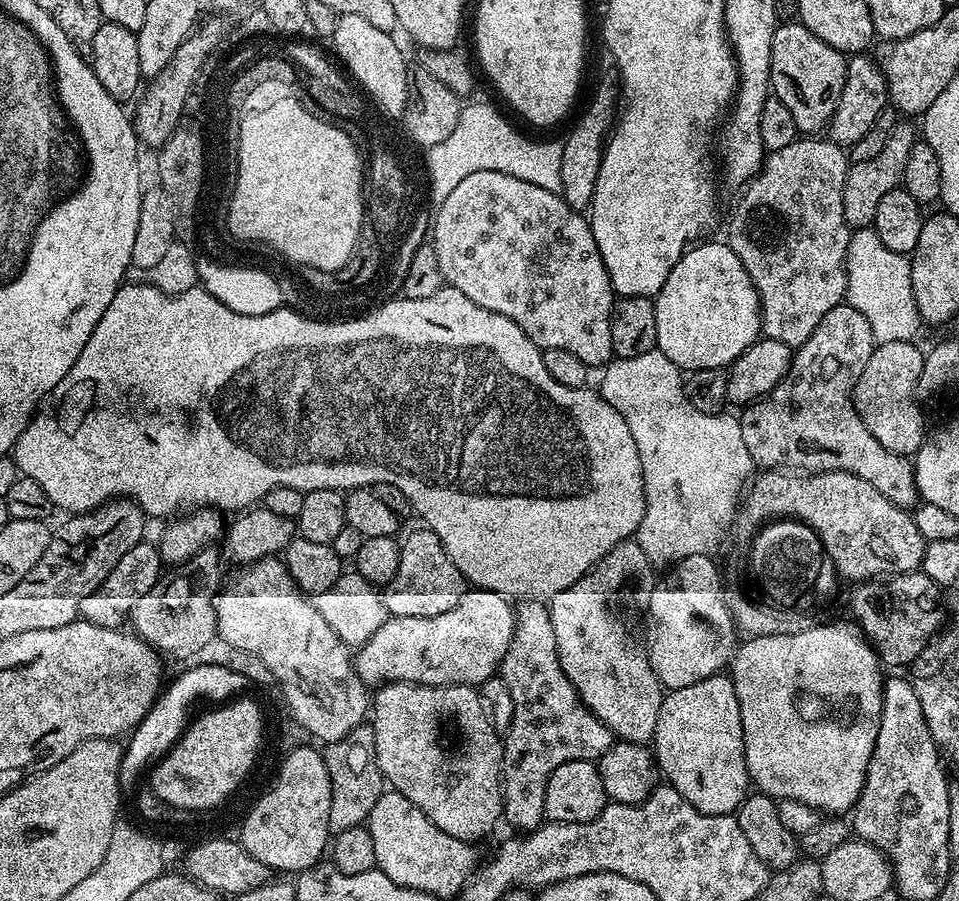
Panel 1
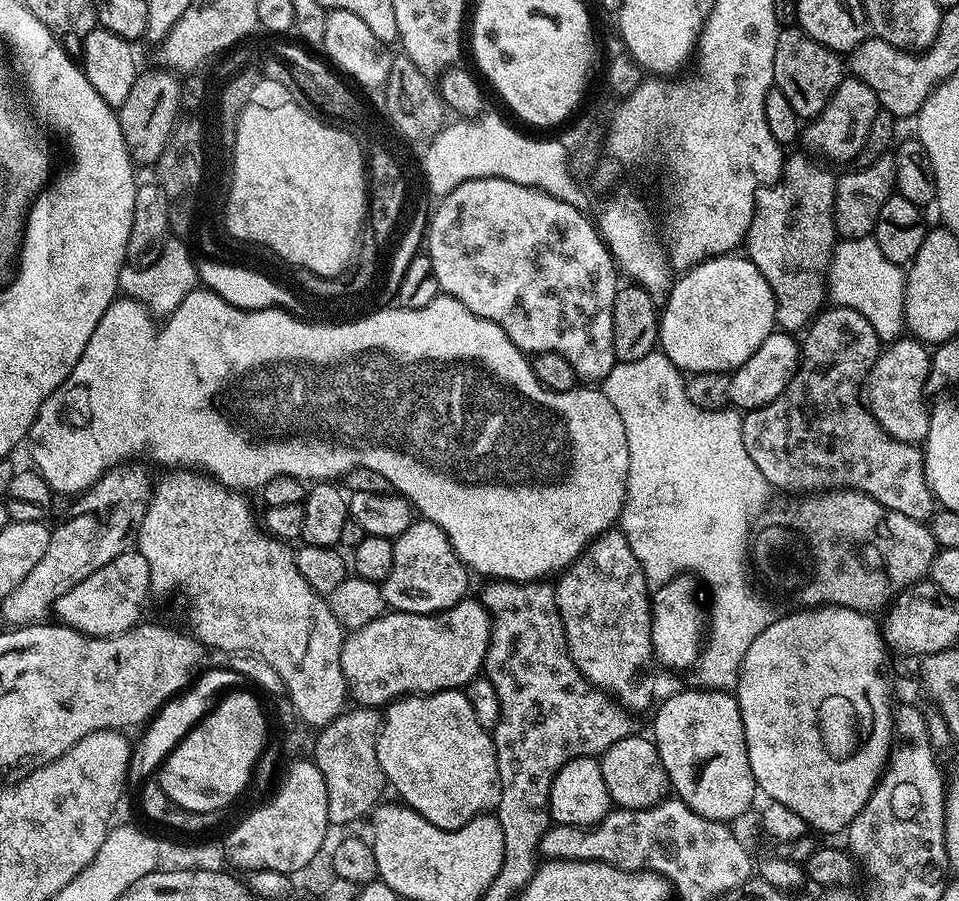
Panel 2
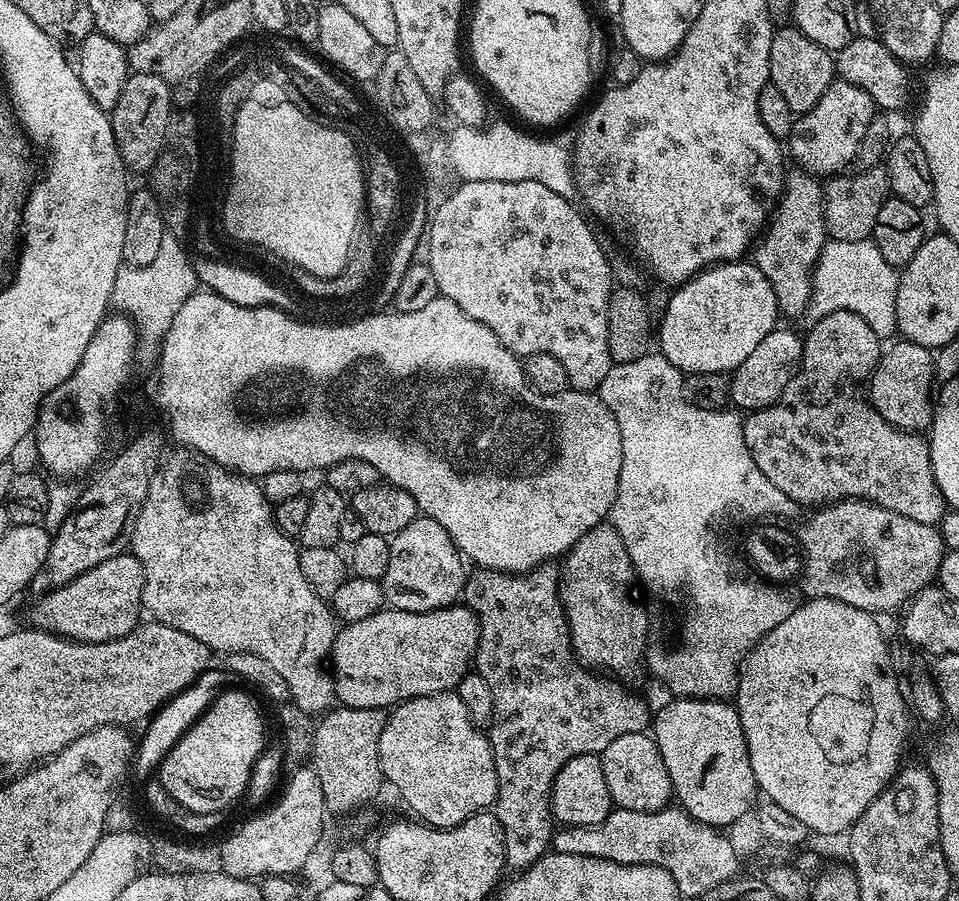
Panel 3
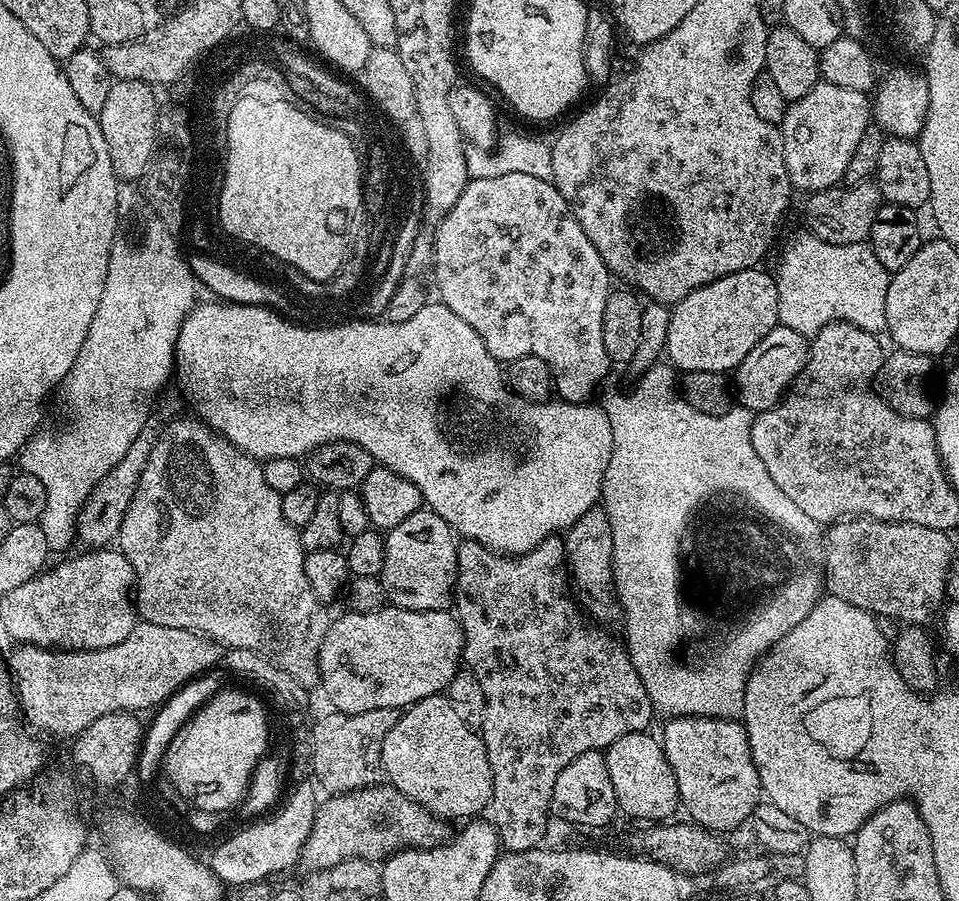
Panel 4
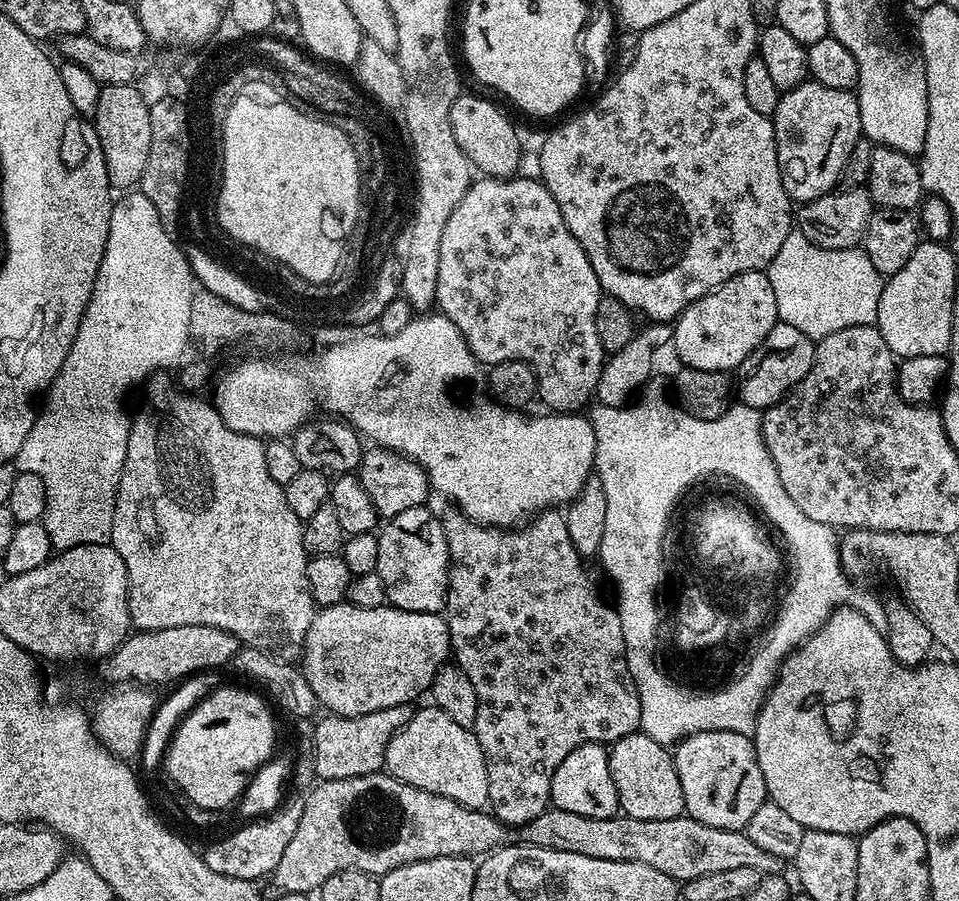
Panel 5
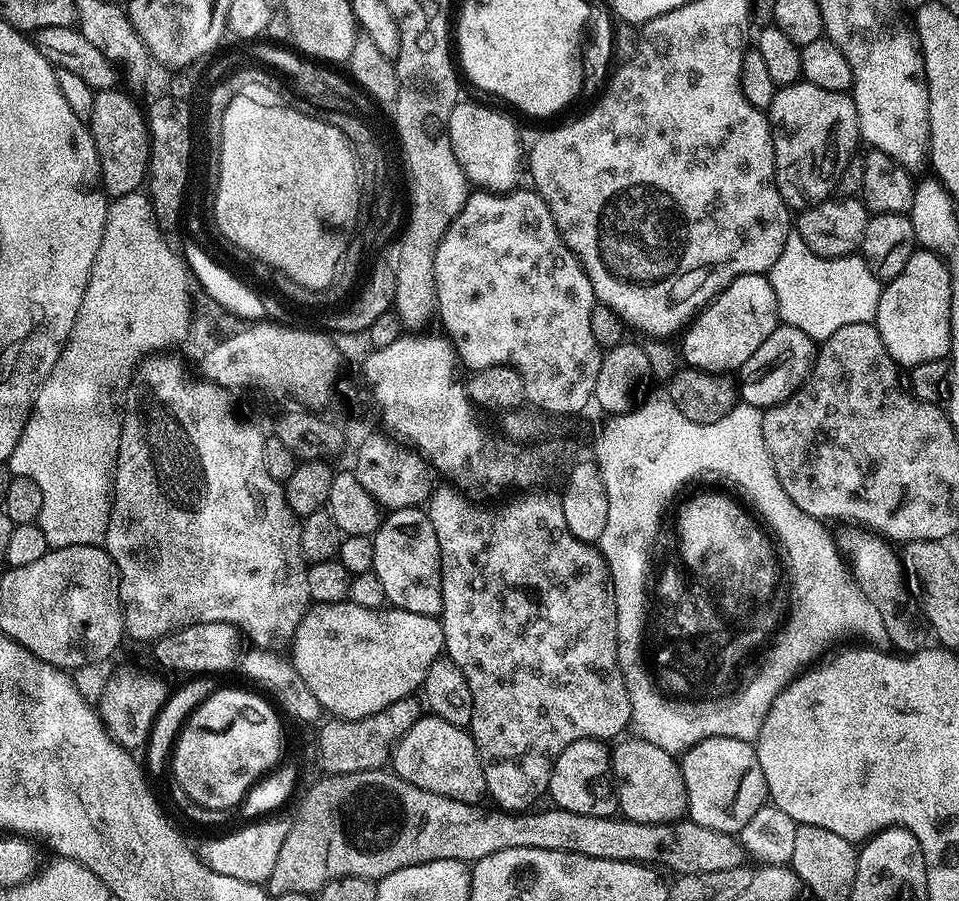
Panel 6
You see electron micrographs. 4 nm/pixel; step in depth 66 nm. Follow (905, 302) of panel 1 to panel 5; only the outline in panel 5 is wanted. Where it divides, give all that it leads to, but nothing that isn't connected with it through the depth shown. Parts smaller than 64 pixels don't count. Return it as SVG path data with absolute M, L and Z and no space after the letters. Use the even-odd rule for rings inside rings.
M798 230L786 234L786 242L778 254L769 262L766 269L770 278L770 287L774 290L774 302L778 306L779 323L794 326L794 330L802 330L813 342L819 342L826 334L834 334L834 330L842 330L846 326L875 325L878 318L878 298L882 298L884 280L874 270L870 258L863 247L857 246L846 250L826 250L806 238Z

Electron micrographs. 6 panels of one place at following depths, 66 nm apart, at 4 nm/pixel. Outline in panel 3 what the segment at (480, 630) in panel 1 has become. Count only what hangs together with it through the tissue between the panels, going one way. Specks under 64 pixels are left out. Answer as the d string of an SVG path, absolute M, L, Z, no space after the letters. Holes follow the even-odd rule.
M388 606L362 622L344 624L337 631L330 657L336 682L336 700L346 708L391 709L404 700L451 692L467 676L480 640L480 624L467 606L439 608L433 612L403 612Z

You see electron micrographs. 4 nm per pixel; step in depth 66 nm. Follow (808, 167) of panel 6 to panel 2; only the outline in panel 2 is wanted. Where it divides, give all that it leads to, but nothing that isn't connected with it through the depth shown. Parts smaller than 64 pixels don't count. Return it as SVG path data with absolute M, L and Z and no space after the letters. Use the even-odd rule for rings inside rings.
M848 74L840 81L838 90L830 98L830 102L811 121L812 124L803 129L803 143L808 143L813 153L832 160L855 161L858 150L862 150L862 142L866 142L866 134L870 134L870 125L874 122L874 114L882 111L874 90L864 80Z

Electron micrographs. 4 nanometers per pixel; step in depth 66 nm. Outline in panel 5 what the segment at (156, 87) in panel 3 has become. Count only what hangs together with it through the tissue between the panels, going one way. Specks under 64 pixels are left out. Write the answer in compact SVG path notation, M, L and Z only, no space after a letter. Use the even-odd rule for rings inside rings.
M135 83L106 84L98 94L98 110L94 127L102 154L106 158L109 185L116 190L132 190L140 183L149 157L148 128L150 126L149 101L144 100Z

